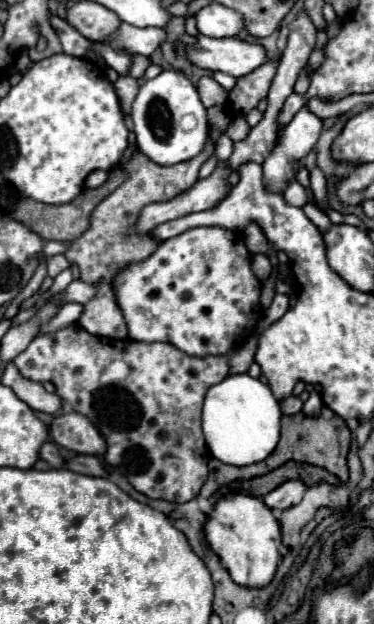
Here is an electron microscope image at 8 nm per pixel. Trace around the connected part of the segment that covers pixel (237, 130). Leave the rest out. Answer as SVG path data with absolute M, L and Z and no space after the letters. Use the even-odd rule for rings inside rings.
M236 116L236 118L230 122L230 126L228 126L226 134L228 134L234 142L238 142L238 140L244 140L244 138L246 138L248 130L250 130L250 126L246 124L244 116Z

